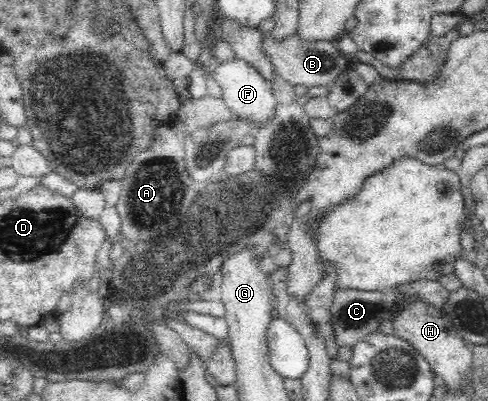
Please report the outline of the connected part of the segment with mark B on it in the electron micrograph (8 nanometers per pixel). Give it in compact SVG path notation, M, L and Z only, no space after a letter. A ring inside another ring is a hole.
M259 28L257 31L263 36L263 51L274 65L276 73L293 86L318 87L318 85L326 85L330 81L335 81L338 76L352 66L352 58L343 56L335 42L302 40L298 36L298 31L284 40L276 40L272 36L272 31L264 32Z

